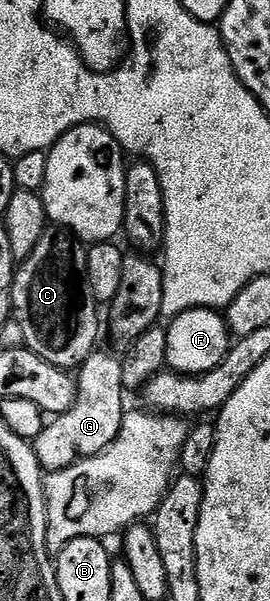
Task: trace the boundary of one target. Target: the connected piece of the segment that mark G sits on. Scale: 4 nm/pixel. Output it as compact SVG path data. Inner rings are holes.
M94 351L82 361L75 373L77 382L77 398L66 413L58 413L46 424L40 435L32 442L42 470L54 473L66 469L85 457L103 451L117 438L121 424L125 422L127 406L121 398L121 363L109 353Z

